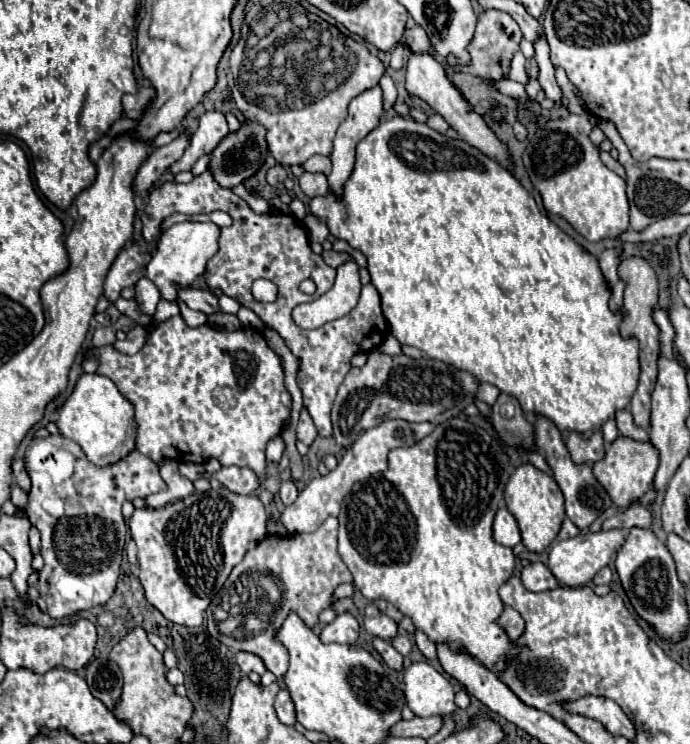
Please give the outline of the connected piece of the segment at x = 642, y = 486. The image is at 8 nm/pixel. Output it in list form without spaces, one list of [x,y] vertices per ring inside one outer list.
[[[618,436],[608,448],[600,462],[594,466],[594,476],[604,486],[604,490],[610,494],[612,502],[620,508],[626,508],[630,502],[642,498],[650,488],[652,480],[658,468],[658,452],[650,442],[638,442],[626,436]]]

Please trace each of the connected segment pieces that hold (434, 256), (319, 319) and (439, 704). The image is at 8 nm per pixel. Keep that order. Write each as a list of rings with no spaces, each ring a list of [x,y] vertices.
[[[394,116],[382,120],[364,140],[360,140],[356,148],[356,164],[342,188],[342,196],[330,190],[326,196],[312,198],[310,214],[322,220],[334,238],[346,240],[354,250],[360,250],[366,256],[368,272],[372,284],[380,294],[382,312],[388,322],[390,334],[396,336],[400,344],[416,346],[428,358],[442,360],[446,364],[452,364],[454,368],[464,368],[466,372],[472,372],[472,376],[476,376],[480,382],[498,386],[500,392],[516,396],[526,414],[538,412],[550,418],[562,432],[576,430],[582,436],[590,436],[608,418],[612,418],[618,408],[626,408],[630,404],[630,396],[636,390],[640,372],[638,344],[634,338],[624,340],[618,332],[622,316],[612,314],[608,308],[610,290],[604,284],[598,260],[582,250],[544,212],[540,212],[534,198],[506,168],[484,156],[480,150],[464,144],[462,140],[452,140],[432,130],[428,124],[412,120],[410,116]]]
[[[350,260],[338,268],[334,286],[314,302],[298,304],[292,310],[292,318],[300,328],[306,328],[306,330],[312,330],[326,322],[342,318],[358,304],[360,288],[362,286],[360,286],[358,264]]]
[[[428,662],[406,668],[404,696],[416,716],[448,716],[456,710],[452,684]]]

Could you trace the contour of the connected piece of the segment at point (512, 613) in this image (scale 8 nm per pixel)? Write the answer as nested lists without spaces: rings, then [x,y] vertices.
[[[510,606],[504,608],[504,612],[502,612],[502,616],[496,620],[496,624],[506,632],[508,640],[512,640],[512,642],[518,640],[520,634],[522,634],[522,630],[524,630],[524,620],[522,620],[522,616],[520,616],[514,608],[510,608]]]

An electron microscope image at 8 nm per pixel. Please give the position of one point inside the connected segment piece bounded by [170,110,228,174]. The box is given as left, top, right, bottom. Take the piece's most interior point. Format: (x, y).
(213, 127)

